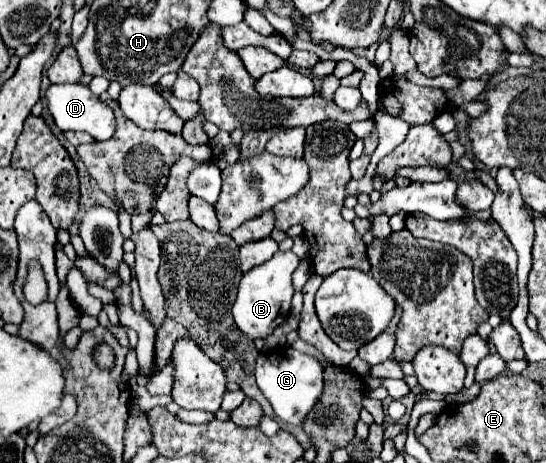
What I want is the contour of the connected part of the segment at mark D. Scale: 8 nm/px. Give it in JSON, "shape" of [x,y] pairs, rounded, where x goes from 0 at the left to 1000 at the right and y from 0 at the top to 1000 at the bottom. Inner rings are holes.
{"shape":[[[125,179],[92,184],[84,197],[84,222],[88,222],[88,235],[92,235],[103,270],[114,283],[154,283],[154,287],[165,287],[176,305],[190,305],[212,279],[205,235],[194,222],[187,222],[161,188],[154,188],[147,179],[143,184],[125,184]]]}

